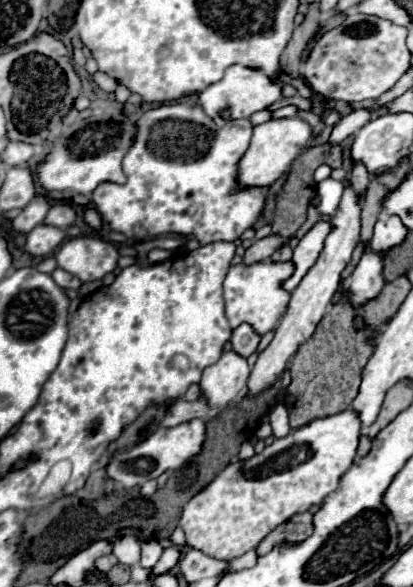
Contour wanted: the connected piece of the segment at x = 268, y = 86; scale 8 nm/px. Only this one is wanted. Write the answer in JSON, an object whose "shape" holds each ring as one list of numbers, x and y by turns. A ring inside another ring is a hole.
{"shape":[[233,64,231,68,227,68,225,76,219,82,215,82,215,84,207,86,203,92,199,92,199,104,203,106,207,116,211,116,215,120,223,120,219,116,219,112,223,108,229,108,231,118,249,118,253,112,269,108,273,102,277,102,283,96,281,88,283,88,281,80,271,80,259,68,249,68,249,66,243,66,243,64]]}

